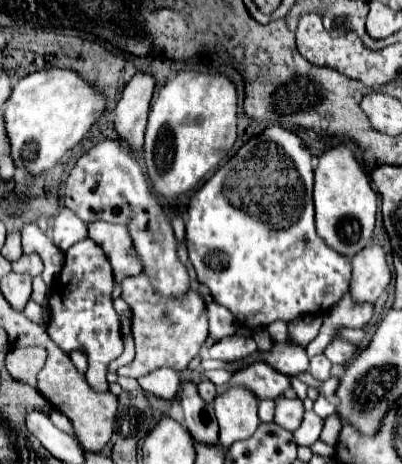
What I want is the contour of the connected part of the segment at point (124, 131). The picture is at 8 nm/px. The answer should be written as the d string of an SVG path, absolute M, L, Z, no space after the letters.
M135 73L129 85L123 89L123 95L115 107L115 131L133 153L143 149L143 133L147 125L149 101L153 97L153 75Z

